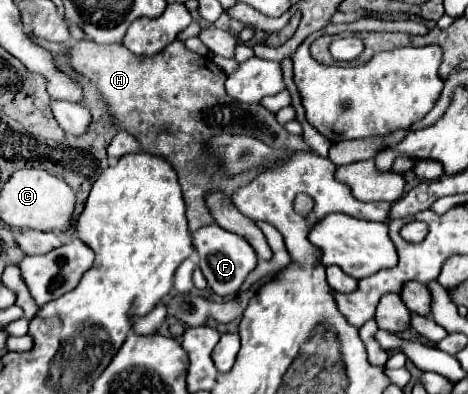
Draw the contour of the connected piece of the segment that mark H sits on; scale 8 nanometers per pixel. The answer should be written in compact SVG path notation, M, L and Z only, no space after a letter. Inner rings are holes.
M89 38L77 40L69 46L67 52L69 66L89 78L107 104L109 116L117 130L125 130L141 144L143 152L165 158L177 172L179 184L183 190L183 200L187 206L187 222L189 230L215 224L211 212L205 204L205 196L209 190L221 190L225 196L233 196L233 192L247 185L255 176L247 172L245 176L223 176L217 168L215 160L203 152L203 142L215 134L231 132L231 134L247 134L253 138L261 138L265 144L273 148L289 148L289 150L309 150L301 136L291 136L277 124L275 114L267 112L259 104L241 104L225 94L225 72L207 56L199 56L185 48L183 42L175 40L165 50L161 50L153 58L141 58L131 54L125 46L111 44L99 46ZM215 172L221 182L219 188L209 186L209 176Z

